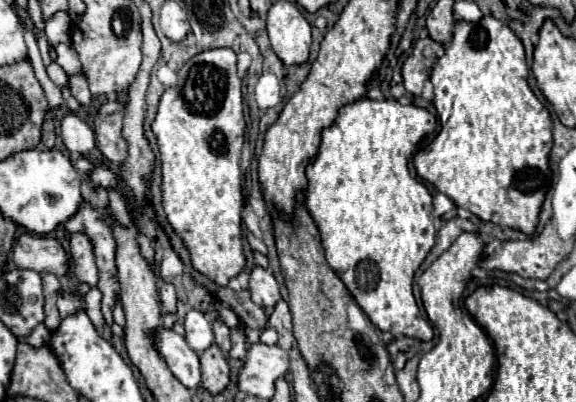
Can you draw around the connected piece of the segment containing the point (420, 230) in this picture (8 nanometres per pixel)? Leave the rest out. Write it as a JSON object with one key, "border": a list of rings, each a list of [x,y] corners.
{"border":[[[358,99],[342,107],[338,119],[322,131],[318,155],[312,165],[306,167],[306,209],[322,235],[328,265],[342,279],[374,327],[394,337],[406,335],[420,341],[430,341],[434,331],[418,311],[412,295],[412,281],[420,263],[434,247],[436,227],[432,215],[433,196],[422,181],[410,175],[408,159],[414,155],[418,143],[434,131],[436,117],[422,107],[400,105],[394,99]]]}

